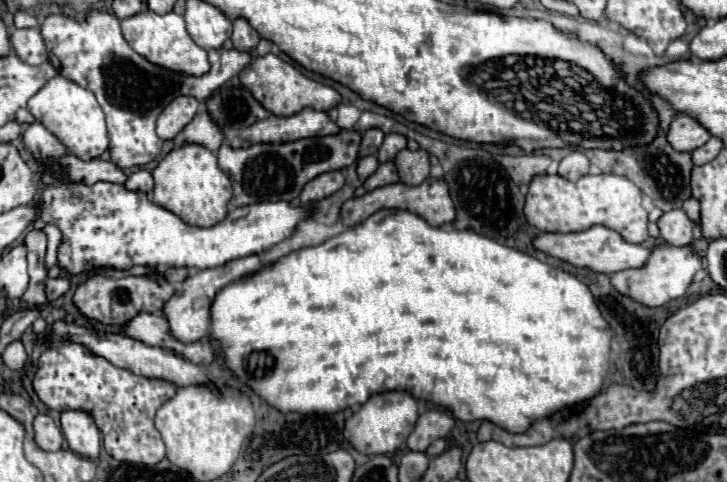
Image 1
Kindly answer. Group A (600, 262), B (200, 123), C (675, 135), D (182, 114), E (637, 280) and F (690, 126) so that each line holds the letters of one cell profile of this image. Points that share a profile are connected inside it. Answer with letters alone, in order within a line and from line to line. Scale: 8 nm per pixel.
A
B
C F
D
E

